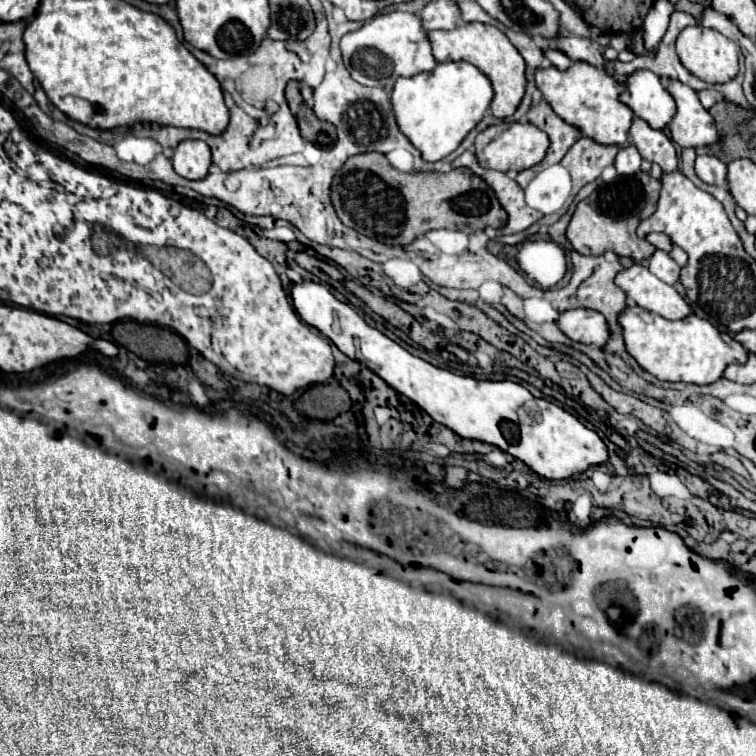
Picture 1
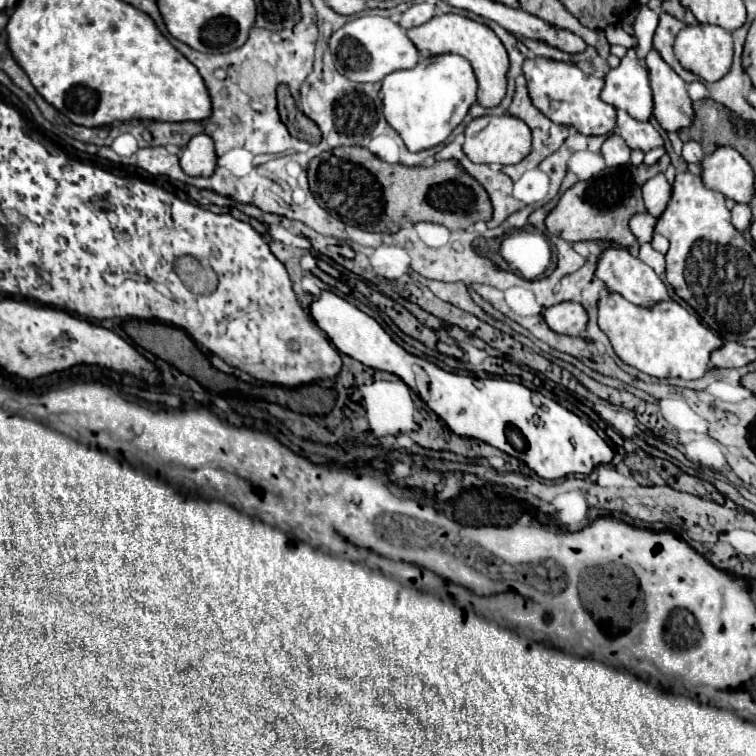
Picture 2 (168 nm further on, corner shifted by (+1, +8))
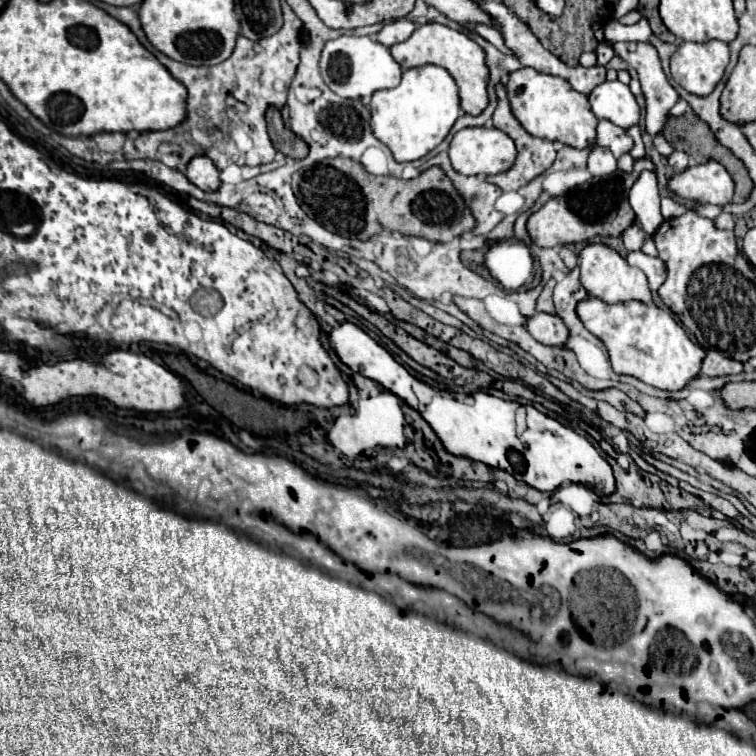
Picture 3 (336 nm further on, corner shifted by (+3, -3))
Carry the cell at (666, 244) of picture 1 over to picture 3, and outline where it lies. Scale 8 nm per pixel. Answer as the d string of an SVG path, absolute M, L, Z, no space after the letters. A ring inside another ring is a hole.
M630 225L630 227L622 233L624 247L626 247L628 251L638 251L638 249L642 247L642 243L644 243L646 237L648 237L648 235L646 235L642 229L638 229L636 225Z

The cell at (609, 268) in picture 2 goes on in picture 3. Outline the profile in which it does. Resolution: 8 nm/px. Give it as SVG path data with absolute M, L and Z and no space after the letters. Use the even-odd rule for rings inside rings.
M590 243L578 253L578 269L580 269L580 283L588 291L588 295L598 297L606 303L618 303L618 301L642 301L650 303L652 293L648 289L646 275L638 271L636 267L630 267L624 257L620 257L614 249L610 249L604 243Z

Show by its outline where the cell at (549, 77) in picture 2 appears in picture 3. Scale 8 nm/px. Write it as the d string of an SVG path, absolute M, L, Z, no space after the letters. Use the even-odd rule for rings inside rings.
M524 67L508 75L506 97L510 103L512 115L532 137L560 141L576 149L594 145L594 127L598 125L598 119L590 111L588 97L574 91L566 79Z

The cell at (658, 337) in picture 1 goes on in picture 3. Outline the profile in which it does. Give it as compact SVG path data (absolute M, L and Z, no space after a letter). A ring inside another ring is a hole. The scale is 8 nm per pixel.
M588 297L576 305L576 313L584 327L604 343L612 369L620 375L632 375L658 389L678 391L700 371L700 363L706 355L704 349L688 339L683 325L668 310L642 301L608 305L596 297Z

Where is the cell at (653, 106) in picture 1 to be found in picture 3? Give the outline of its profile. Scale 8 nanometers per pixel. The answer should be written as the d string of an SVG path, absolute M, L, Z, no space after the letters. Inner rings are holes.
M620 81L600 83L590 95L590 107L598 119L608 119L610 123L628 129L638 125L640 107L630 93L630 87Z

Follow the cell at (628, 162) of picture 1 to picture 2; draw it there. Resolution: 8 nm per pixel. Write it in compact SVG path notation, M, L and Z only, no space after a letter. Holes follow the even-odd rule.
M612 134L604 144L602 144L602 156L606 160L606 166L620 166L620 164L628 164L630 162L630 154L632 150L628 148L628 144L624 142L622 136Z

